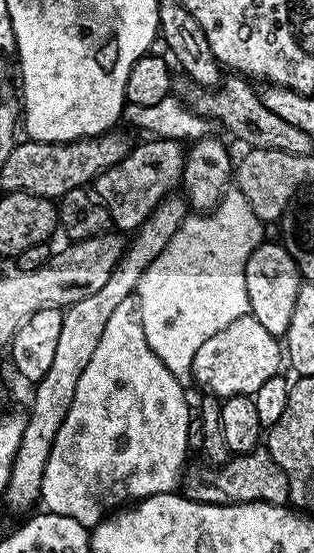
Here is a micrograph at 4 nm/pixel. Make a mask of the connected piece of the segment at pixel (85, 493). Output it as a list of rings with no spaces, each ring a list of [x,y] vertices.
[[[134,296],[124,298],[120,306],[116,306],[112,318],[104,325],[104,334],[100,334],[100,343],[92,353],[88,366],[84,366],[84,374],[80,374],[80,383],[76,386],[76,398],[72,398],[72,406],[68,406],[68,418],[56,430],[56,438],[52,442],[52,454],[48,454],[48,462],[44,466],[44,482],[42,483],[42,494],[40,504],[45,511],[52,514],[60,514],[64,518],[76,518],[80,526],[93,530],[96,525],[101,524],[107,515],[115,510],[121,509],[127,502],[147,500],[149,496],[173,492],[179,487],[184,476],[184,469],[187,467],[186,443],[190,440],[190,404],[186,401],[186,392],[182,389],[183,381],[156,358],[152,346],[148,346],[148,338],[144,338],[144,322],[138,309],[138,302]]]

